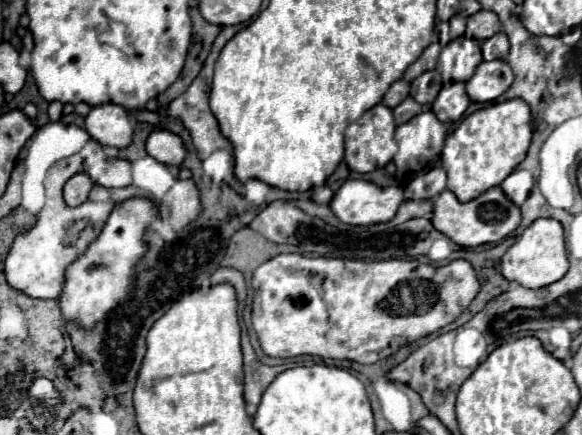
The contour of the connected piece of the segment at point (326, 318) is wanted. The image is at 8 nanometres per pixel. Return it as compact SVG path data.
M280 254L256 268L252 302L252 326L260 346L268 356L292 358L312 354L334 360L354 360L374 364L398 352L400 346L416 342L448 324L452 324L480 292L480 282L472 264L454 260L434 268L418 260L356 260L302 254Z

